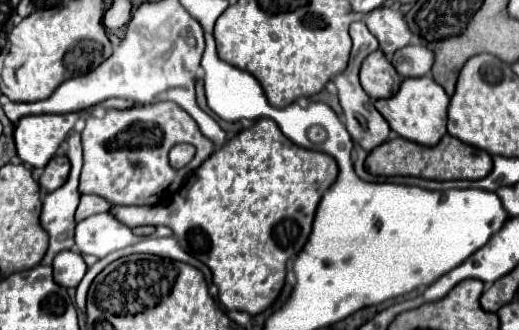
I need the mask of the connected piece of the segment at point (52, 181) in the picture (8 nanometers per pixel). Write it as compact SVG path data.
M57 154L57 156L53 156L51 162L45 166L45 172L41 174L39 184L41 184L47 192L53 192L55 188L59 188L59 186L67 180L69 170L71 170L69 158L63 156L63 154Z

